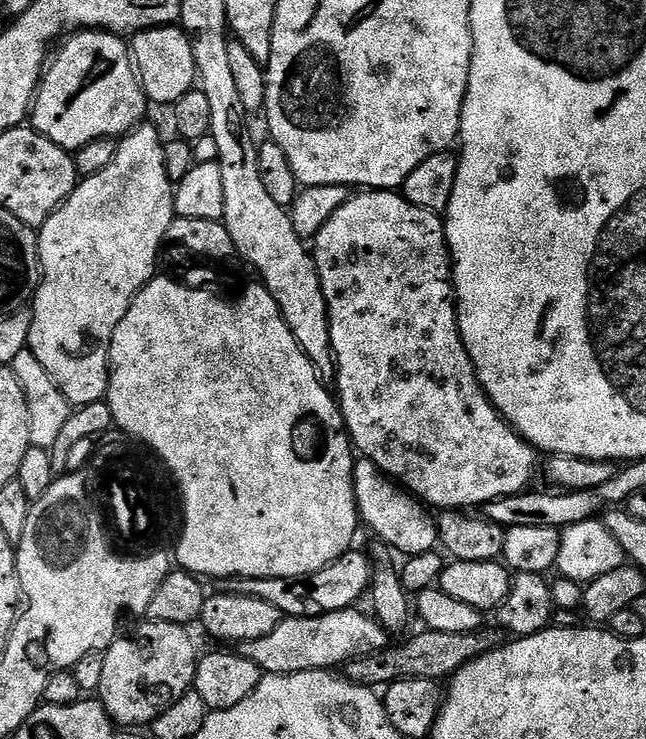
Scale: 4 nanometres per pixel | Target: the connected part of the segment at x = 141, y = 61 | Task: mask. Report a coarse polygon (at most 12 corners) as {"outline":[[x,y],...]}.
{"outline":[[179,26],[131,37],[140,88],[174,106],[197,87],[194,46]]}

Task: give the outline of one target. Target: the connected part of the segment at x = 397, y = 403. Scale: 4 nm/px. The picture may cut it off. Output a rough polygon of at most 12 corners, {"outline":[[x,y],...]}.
{"outline":[[349,195],[311,241],[353,449],[436,510],[538,452],[460,337],[443,219]]}

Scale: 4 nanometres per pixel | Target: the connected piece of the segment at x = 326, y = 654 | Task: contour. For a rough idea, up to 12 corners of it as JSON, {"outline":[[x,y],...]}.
{"outline":[[353,606],[281,619],[239,645],[269,676],[336,670],[389,647]]}

